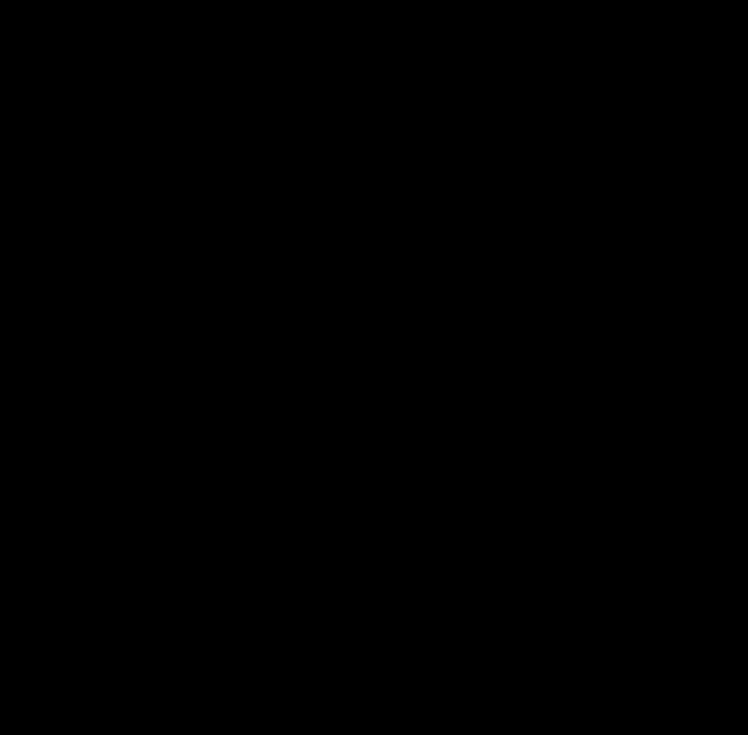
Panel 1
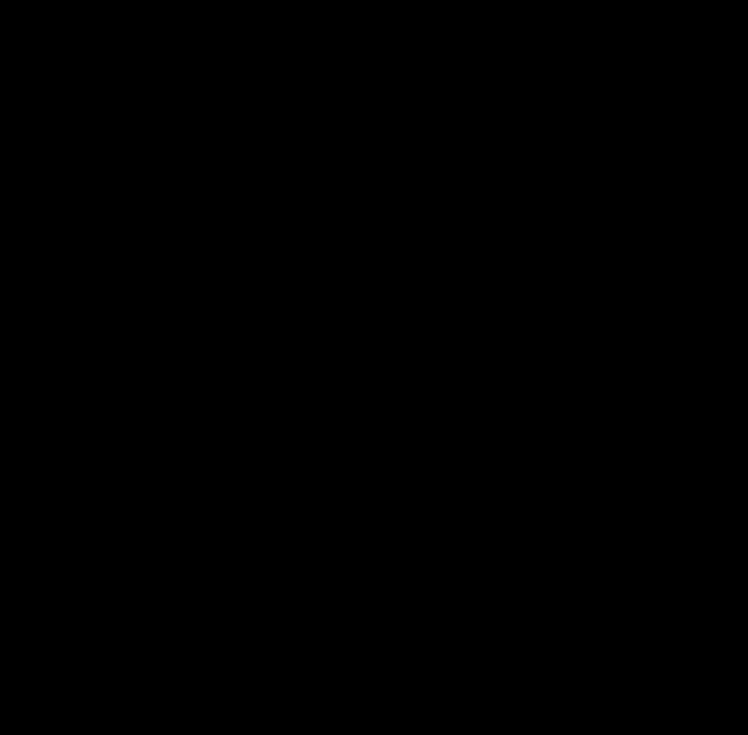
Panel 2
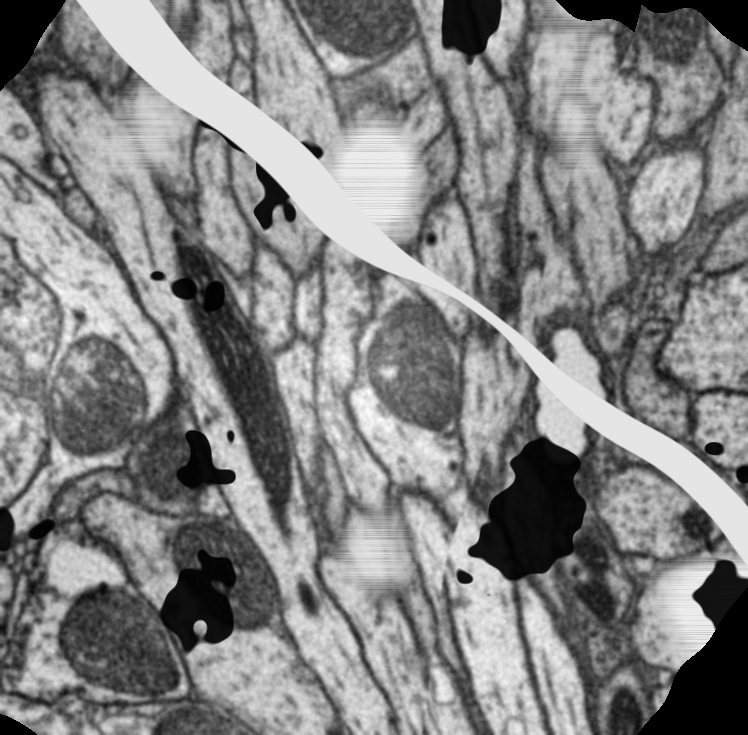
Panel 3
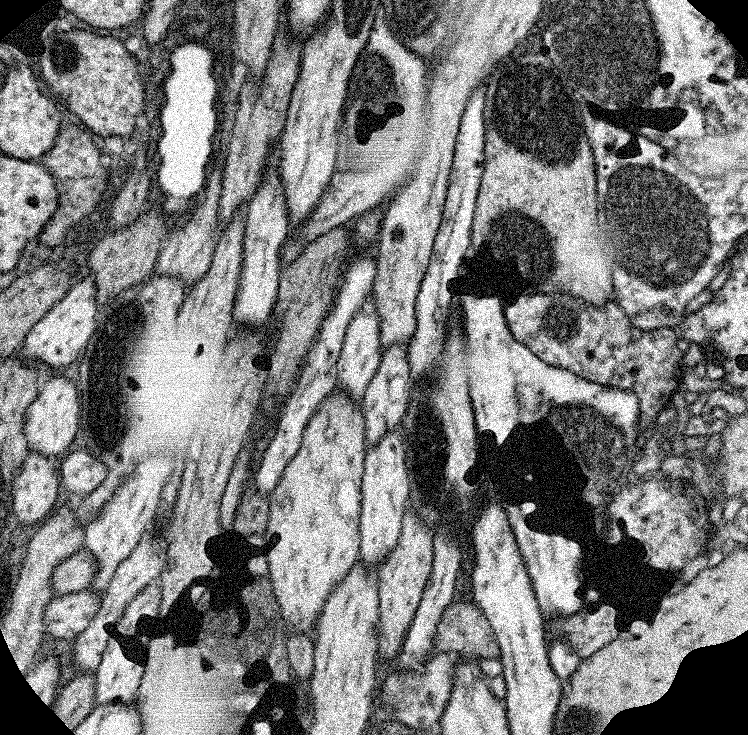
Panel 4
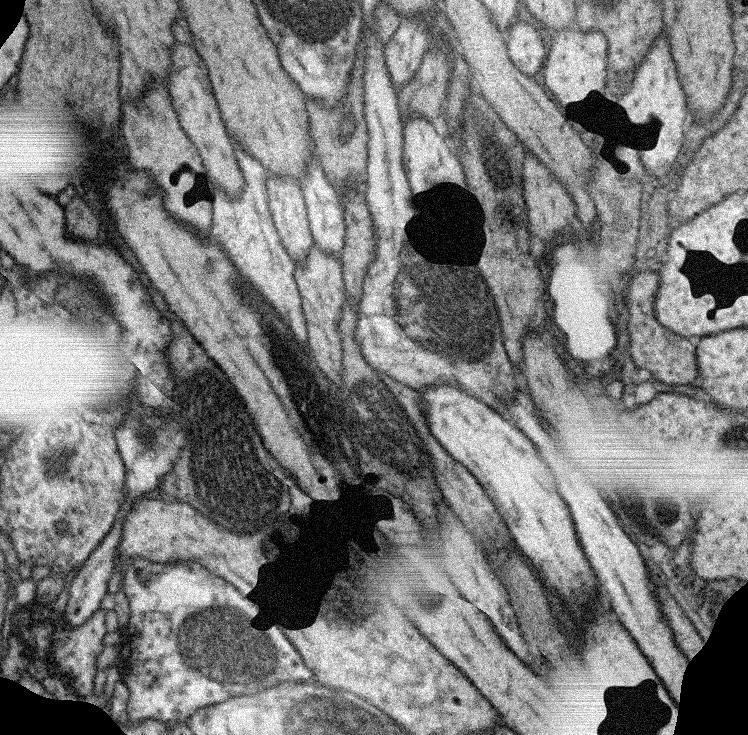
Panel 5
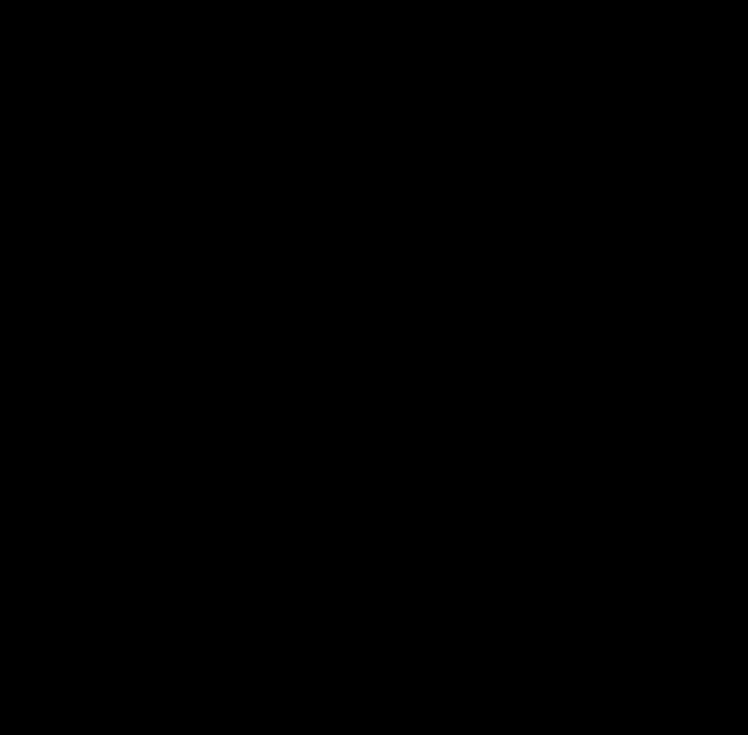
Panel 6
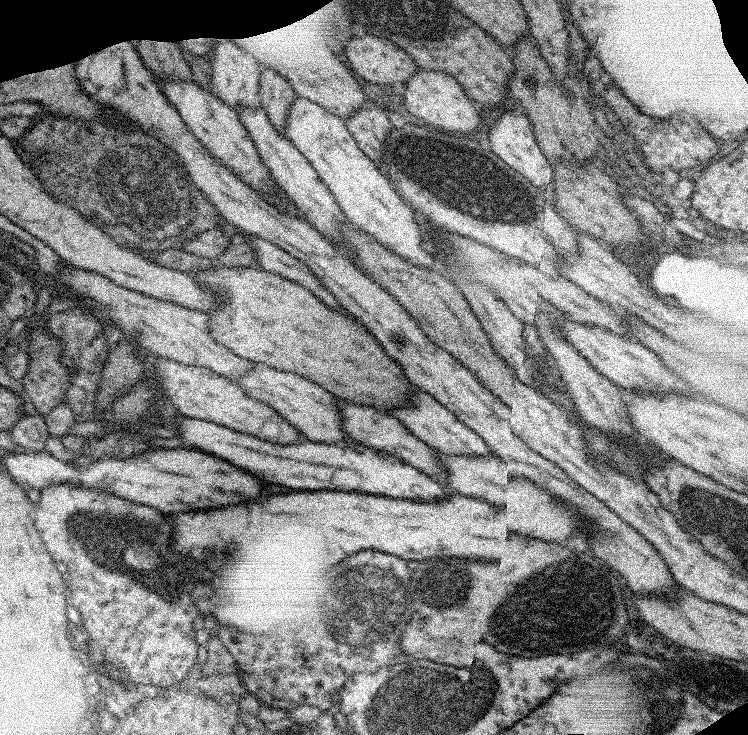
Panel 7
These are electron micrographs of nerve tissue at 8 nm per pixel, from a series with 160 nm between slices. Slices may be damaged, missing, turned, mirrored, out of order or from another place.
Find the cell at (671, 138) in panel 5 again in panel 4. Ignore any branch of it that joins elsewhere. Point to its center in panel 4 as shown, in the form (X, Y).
(58, 338)

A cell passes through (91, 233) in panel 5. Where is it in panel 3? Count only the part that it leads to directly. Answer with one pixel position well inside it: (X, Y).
(76, 204)

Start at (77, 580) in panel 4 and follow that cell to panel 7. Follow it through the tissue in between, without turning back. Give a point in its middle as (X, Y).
(277, 97)

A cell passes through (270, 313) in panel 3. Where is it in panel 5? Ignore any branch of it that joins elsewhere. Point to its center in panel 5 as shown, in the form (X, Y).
(288, 214)

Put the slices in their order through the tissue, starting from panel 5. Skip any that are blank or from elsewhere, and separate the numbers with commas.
5, 3, 4, 7

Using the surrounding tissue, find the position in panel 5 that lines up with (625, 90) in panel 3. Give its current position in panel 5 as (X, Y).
(576, 69)

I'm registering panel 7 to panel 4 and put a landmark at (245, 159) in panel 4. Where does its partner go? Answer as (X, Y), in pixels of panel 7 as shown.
(618, 317)

